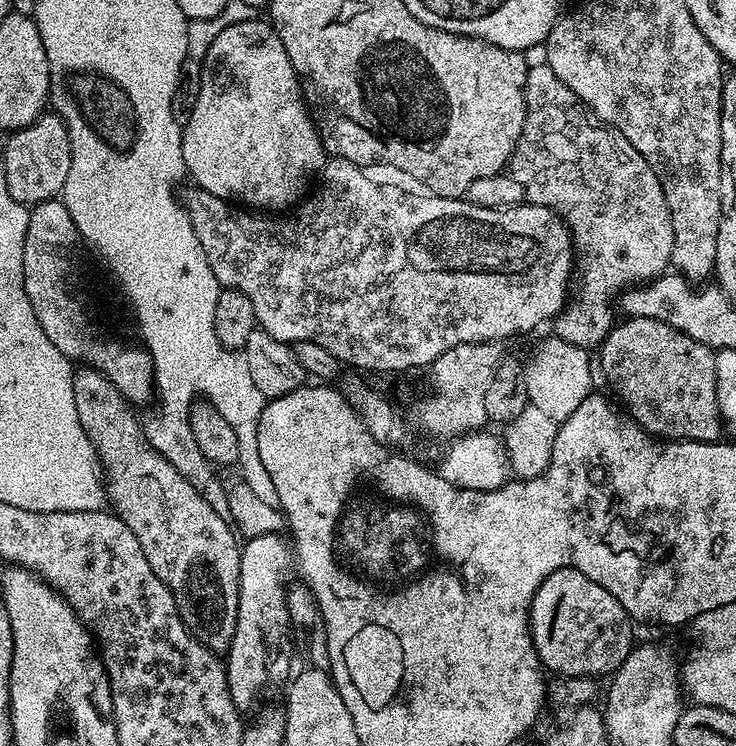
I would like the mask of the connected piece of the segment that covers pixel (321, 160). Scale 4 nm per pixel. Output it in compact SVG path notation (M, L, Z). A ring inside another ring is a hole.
M253 18L232 24L214 38L200 70L200 104L216 112L232 112L240 108L240 121L224 120L216 132L183 133L182 158L195 187L214 194L219 200L239 202L249 209L263 210L268 214L283 213L280 212L283 208L291 209L305 199L326 163L326 149L317 125L312 125L308 117L309 109L300 91L300 78L292 59L286 54L286 46L282 46L282 38L278 38L276 29L267 19Z

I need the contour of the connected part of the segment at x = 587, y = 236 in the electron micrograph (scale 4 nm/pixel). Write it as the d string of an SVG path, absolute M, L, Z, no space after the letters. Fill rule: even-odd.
M533 63L526 74L526 84L524 86L524 125L516 143L516 148L512 151L510 175L514 178L514 182L518 182L518 186L522 186L524 200L529 204L537 204L556 213L563 220L564 225L568 227L568 233L572 237L574 268L578 273L578 280L580 276L580 285L577 288L575 285L574 295L565 303L564 309L554 317L554 325L556 324L554 335L558 339L565 340L579 348L596 350L604 343L605 338L608 336L608 331L614 327L612 308L614 312L614 301L617 299L618 294L629 288L635 288L654 281L669 271L672 263L672 251L674 250L674 226L670 222L670 210L666 206L666 198L662 194L662 186L658 182L654 170L646 162L646 158L642 158L642 154L638 154L638 150L634 150L634 146L630 146L630 142L626 142L626 138L622 138L620 132L616 131L615 128L609 128L603 120L599 120L592 112L592 109L586 106L586 102L582 102L582 98L578 98L578 94L574 94L574 90L570 90L570 86L566 86L566 82L562 82L562 78L558 78L558 74L554 74L554 70L550 70L548 63L539 63Z

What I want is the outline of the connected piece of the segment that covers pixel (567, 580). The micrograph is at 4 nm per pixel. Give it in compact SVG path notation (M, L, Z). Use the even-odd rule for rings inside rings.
M573 568L554 570L538 586L528 611L528 629L541 665L561 677L611 677L632 653L634 621L628 612L598 582Z

